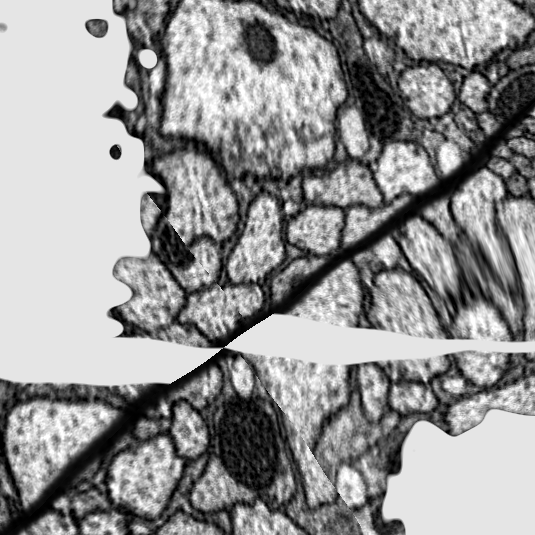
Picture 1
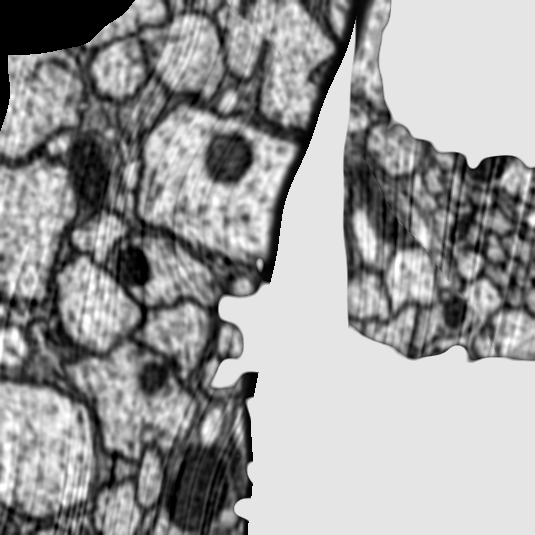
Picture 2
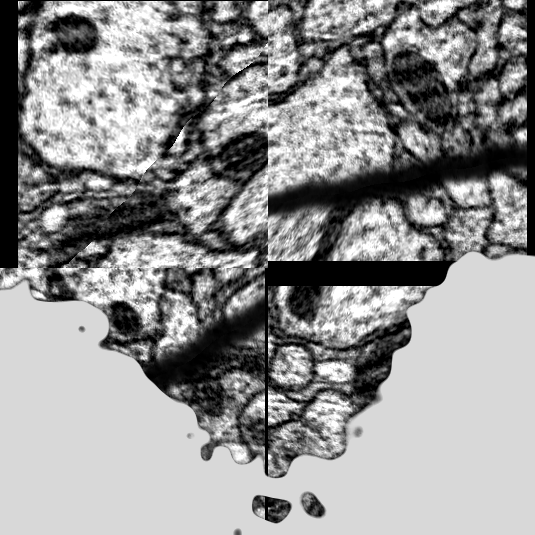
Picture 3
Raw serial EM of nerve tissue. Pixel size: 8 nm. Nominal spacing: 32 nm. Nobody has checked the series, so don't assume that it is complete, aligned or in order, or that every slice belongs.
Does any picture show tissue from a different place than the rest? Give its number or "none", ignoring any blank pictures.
none

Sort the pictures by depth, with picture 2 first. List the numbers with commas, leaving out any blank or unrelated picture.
2, 1, 3

